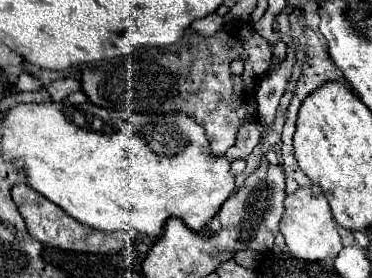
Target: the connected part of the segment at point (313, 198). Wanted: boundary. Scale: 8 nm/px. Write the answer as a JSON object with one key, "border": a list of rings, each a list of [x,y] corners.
{"border":[[[317,185],[299,187],[293,195],[285,197],[285,213],[281,219],[281,233],[285,237],[289,253],[297,259],[331,261],[343,249],[341,235],[335,229],[335,219],[331,215],[329,203]]]}

